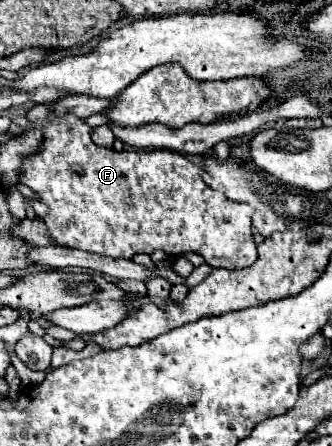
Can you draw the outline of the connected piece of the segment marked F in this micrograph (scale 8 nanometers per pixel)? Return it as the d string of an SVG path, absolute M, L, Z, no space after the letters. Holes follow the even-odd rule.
M78 117L50 121L50 125L46 125L42 151L22 163L22 177L18 177L18 183L40 193L40 201L50 207L44 223L48 225L52 241L62 247L126 259L132 259L136 253L150 255L156 249L168 255L194 251L202 255L210 267L222 269L242 269L256 261L256 243L252 241L250 231L254 209L246 203L230 201L222 193L210 189L202 181L204 169L200 165L176 151L114 151L98 147L92 143L90 131L86 121ZM74 167L82 167L82 175L76 175Z

